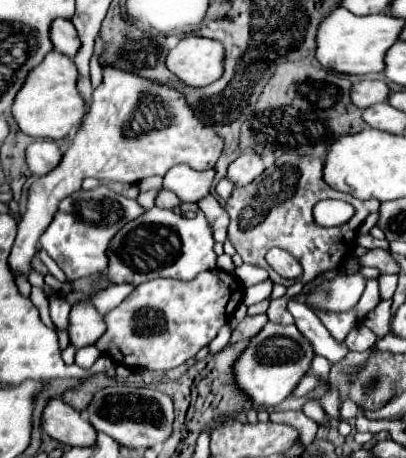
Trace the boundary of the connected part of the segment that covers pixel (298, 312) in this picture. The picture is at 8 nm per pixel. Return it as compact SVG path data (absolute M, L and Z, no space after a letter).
M290 302L288 310L292 312L292 316L296 320L296 328L312 344L312 348L314 348L314 352L318 356L324 356L326 360L336 364L336 362L340 362L350 352L344 344L336 342L330 336L330 332L322 326L320 318L306 304L302 304L302 302Z

